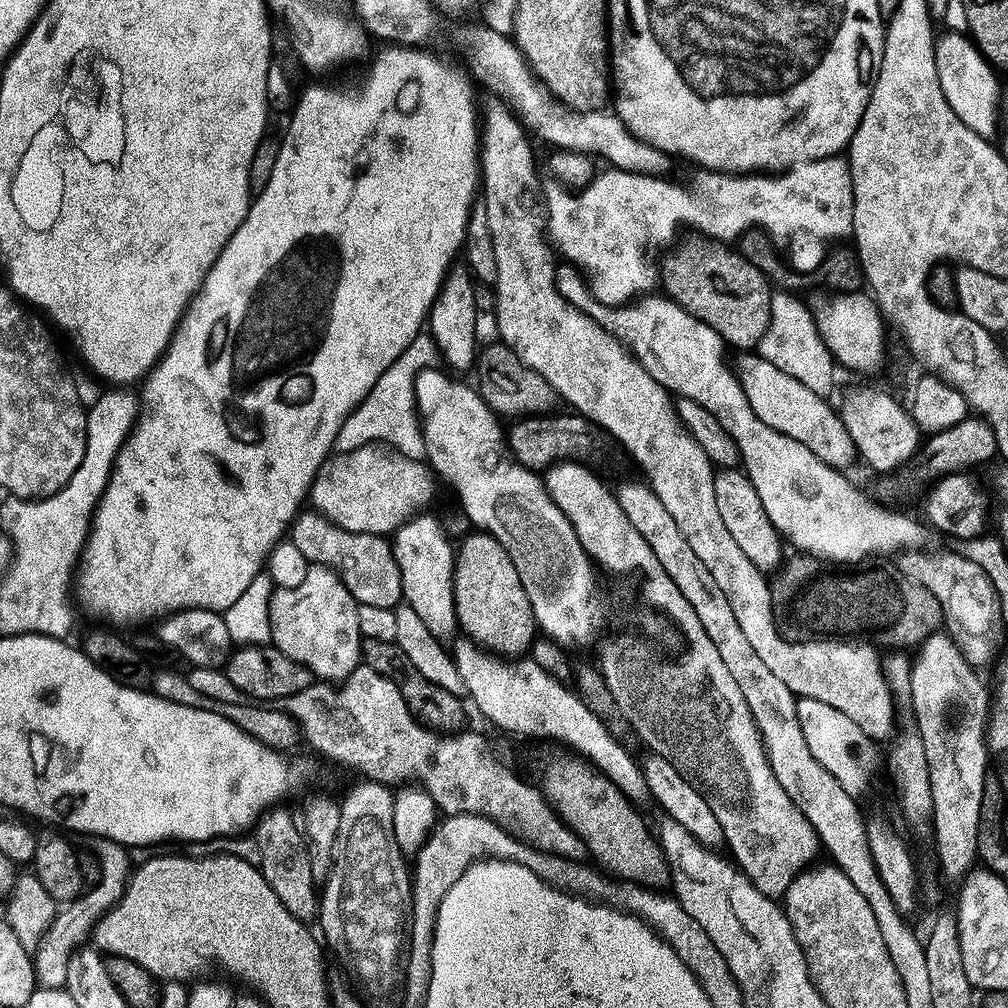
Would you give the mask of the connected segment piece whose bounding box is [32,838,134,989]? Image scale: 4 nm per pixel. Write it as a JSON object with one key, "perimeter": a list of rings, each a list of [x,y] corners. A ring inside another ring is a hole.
{"perimeter":[[[103,838],[95,841],[94,853],[100,859],[102,868],[102,878],[100,882],[86,890],[86,894],[80,897],[74,904],[64,907],[57,913],[52,925],[43,934],[37,948],[32,953],[34,970],[36,974],[37,985],[46,989],[64,988],[66,982],[66,973],[69,969],[69,960],[77,947],[81,947],[85,943],[86,934],[91,935],[97,922],[120,900],[120,895],[124,892],[124,887],[128,884],[128,877],[133,871],[134,864],[128,861],[129,849],[122,844],[116,844],[113,840],[106,840]]]}

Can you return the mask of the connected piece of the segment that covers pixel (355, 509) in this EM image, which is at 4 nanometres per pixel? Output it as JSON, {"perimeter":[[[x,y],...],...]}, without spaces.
{"perimeter":[[[370,442],[354,450],[331,453],[312,480],[308,500],[315,511],[347,532],[388,536],[415,513],[428,507],[436,490],[435,483],[436,476],[424,460],[410,458],[388,443]]]}

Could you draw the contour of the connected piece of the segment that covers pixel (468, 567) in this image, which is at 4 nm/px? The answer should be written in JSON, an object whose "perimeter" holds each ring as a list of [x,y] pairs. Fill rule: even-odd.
{"perimeter":[[[471,531],[457,547],[453,574],[453,602],[459,631],[478,646],[504,658],[516,658],[527,653],[534,640],[538,625],[533,614],[533,607],[527,601],[523,585],[517,575],[508,552],[498,540],[487,532]]]}

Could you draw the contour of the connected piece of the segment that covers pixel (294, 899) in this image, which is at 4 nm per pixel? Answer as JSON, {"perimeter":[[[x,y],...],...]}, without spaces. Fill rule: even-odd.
{"perimeter":[[[273,806],[261,815],[254,825],[256,844],[260,847],[258,867],[266,878],[270,890],[278,894],[282,906],[294,914],[294,918],[305,922],[317,919],[318,888],[311,881],[310,861],[307,857],[306,846],[294,826],[294,818],[288,808]]]}

